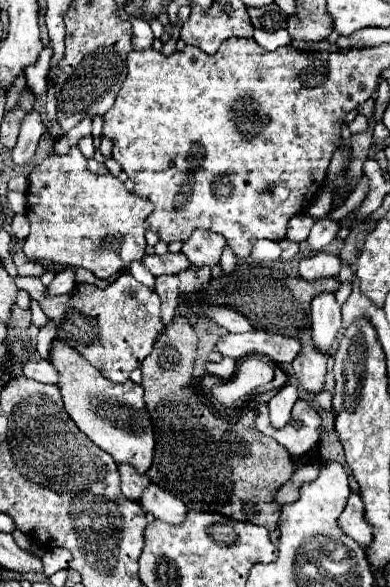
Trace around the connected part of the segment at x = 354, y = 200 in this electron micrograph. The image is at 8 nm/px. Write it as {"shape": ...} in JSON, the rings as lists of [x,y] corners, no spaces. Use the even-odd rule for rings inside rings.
{"shape":[[[366,175],[361,176],[355,189],[350,193],[346,202],[338,209],[332,210],[329,214],[334,220],[340,221],[348,214],[356,210],[365,199],[369,188],[369,179]]]}

